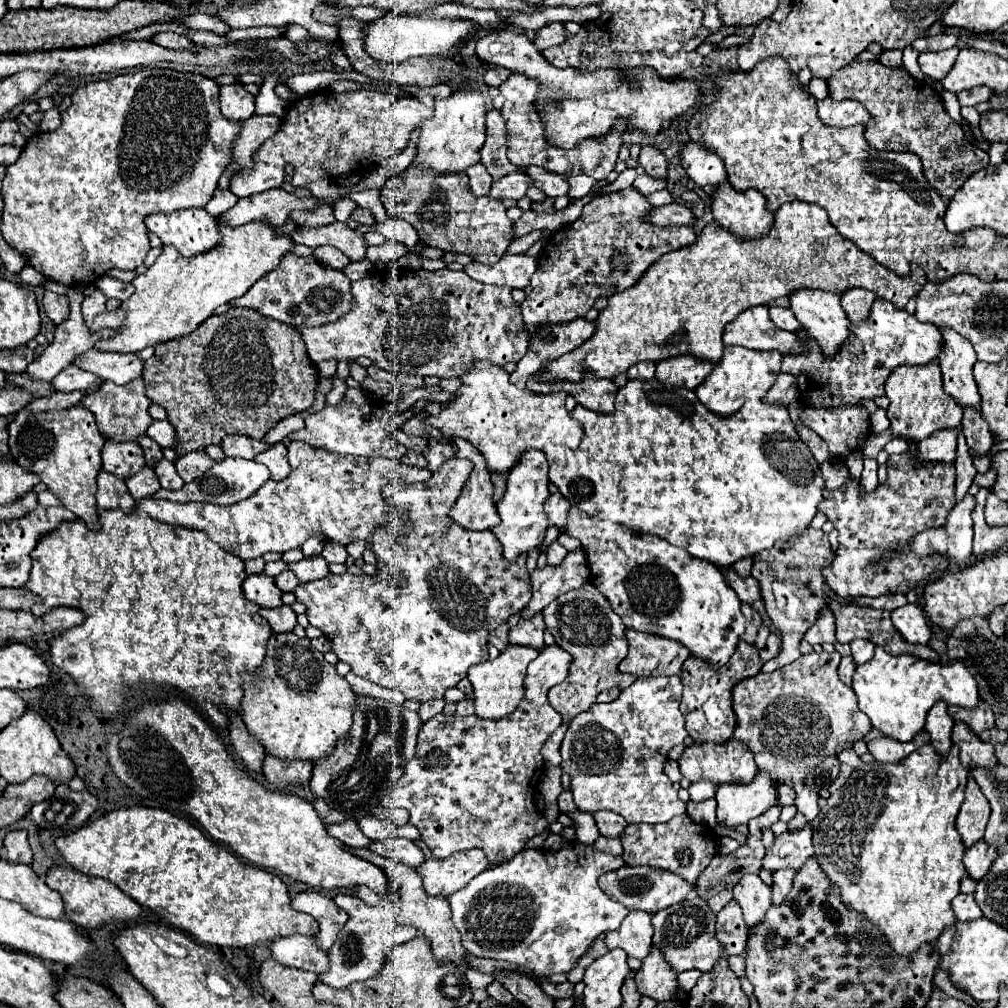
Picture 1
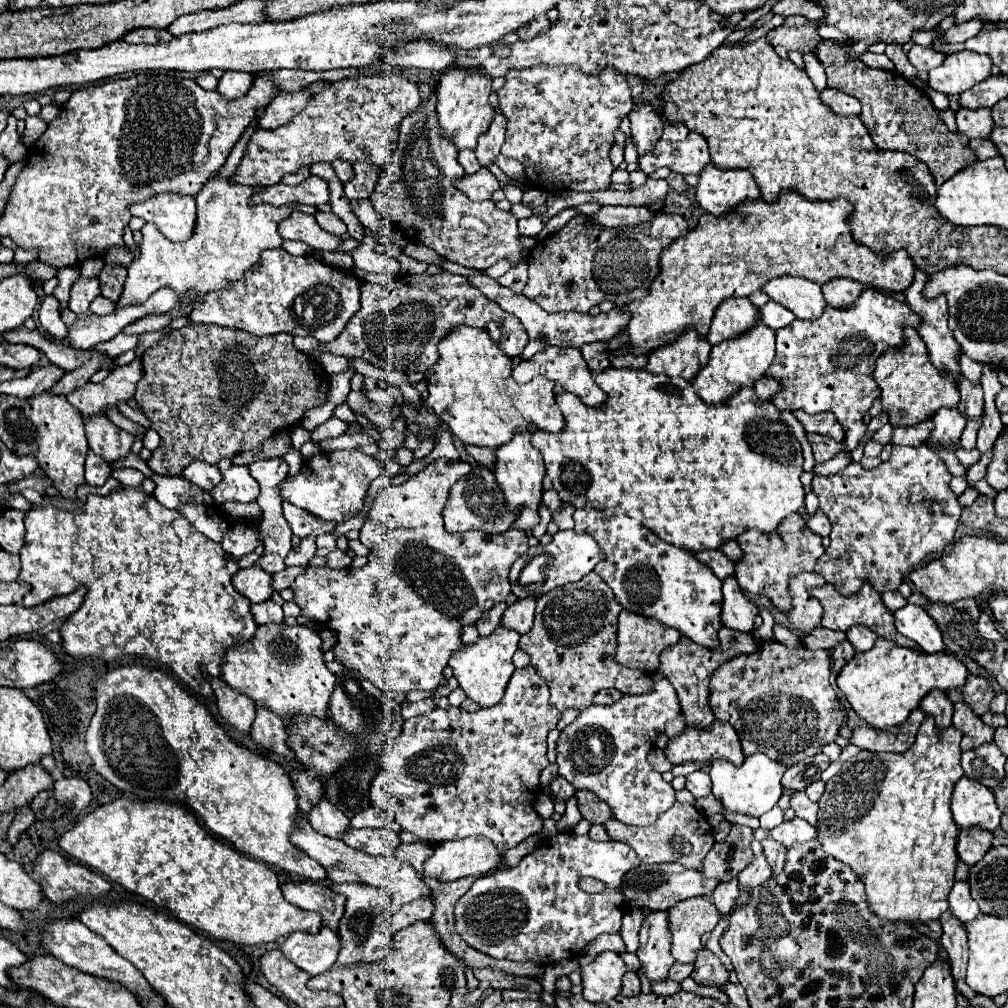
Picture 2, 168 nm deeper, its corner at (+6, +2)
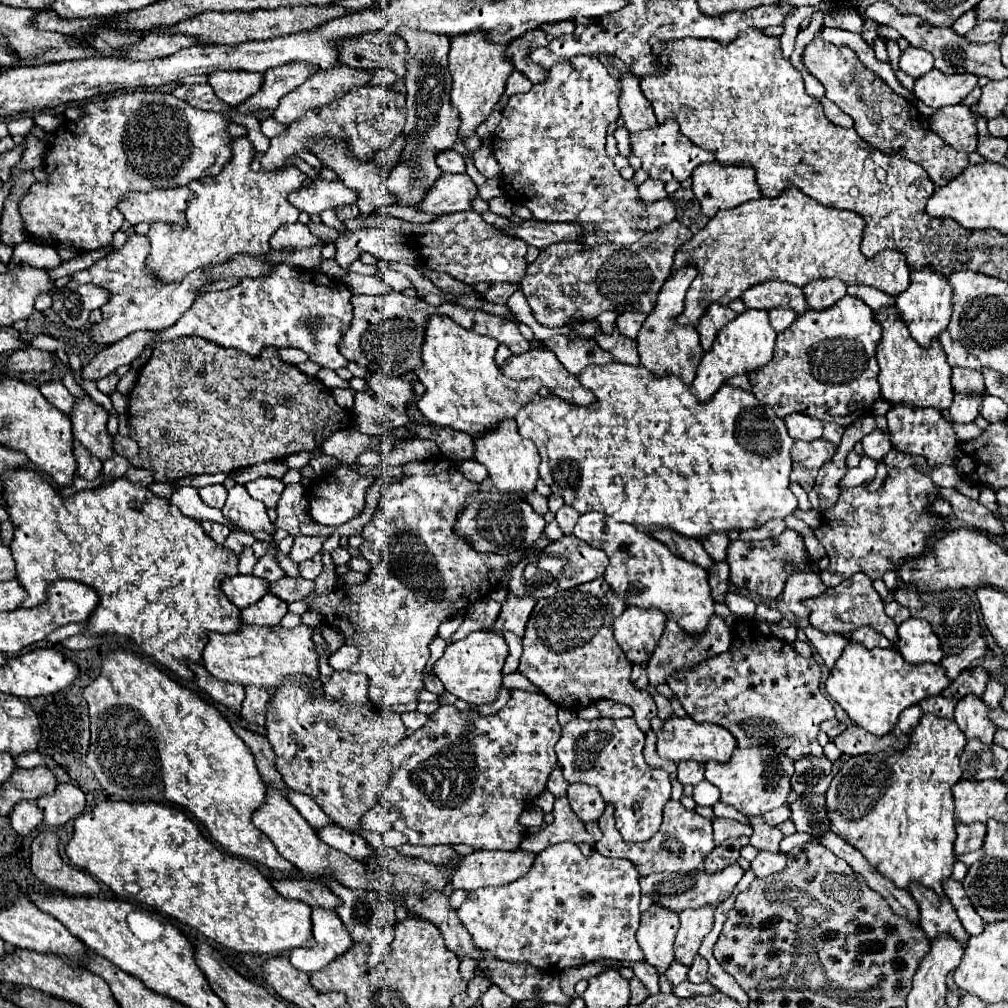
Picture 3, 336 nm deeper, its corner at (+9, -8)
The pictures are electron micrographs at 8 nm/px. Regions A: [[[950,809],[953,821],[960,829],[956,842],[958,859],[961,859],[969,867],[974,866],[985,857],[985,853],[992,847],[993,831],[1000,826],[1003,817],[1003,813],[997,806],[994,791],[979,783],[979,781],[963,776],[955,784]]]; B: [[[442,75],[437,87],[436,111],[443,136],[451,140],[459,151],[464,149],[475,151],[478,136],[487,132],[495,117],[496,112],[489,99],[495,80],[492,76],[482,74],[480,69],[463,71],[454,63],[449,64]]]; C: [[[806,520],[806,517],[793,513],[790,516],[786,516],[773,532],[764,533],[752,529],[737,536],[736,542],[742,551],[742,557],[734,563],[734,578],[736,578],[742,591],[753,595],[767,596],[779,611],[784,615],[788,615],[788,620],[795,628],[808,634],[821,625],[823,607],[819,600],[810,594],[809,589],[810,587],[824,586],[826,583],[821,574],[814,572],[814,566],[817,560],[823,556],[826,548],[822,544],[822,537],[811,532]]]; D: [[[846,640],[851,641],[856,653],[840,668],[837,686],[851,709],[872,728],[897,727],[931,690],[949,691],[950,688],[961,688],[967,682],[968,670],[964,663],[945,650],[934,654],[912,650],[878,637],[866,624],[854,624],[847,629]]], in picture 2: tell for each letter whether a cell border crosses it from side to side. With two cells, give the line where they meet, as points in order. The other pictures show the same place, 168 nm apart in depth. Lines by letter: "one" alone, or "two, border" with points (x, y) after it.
A: two, border (960, 829), (971, 825), (979, 825), (992, 831)
B: one
C: two, border (813, 571), (800, 571), (787, 582), (791, 604), (787, 612), (788, 614)
D: two, border (878, 637), (868, 649), (856, 652)

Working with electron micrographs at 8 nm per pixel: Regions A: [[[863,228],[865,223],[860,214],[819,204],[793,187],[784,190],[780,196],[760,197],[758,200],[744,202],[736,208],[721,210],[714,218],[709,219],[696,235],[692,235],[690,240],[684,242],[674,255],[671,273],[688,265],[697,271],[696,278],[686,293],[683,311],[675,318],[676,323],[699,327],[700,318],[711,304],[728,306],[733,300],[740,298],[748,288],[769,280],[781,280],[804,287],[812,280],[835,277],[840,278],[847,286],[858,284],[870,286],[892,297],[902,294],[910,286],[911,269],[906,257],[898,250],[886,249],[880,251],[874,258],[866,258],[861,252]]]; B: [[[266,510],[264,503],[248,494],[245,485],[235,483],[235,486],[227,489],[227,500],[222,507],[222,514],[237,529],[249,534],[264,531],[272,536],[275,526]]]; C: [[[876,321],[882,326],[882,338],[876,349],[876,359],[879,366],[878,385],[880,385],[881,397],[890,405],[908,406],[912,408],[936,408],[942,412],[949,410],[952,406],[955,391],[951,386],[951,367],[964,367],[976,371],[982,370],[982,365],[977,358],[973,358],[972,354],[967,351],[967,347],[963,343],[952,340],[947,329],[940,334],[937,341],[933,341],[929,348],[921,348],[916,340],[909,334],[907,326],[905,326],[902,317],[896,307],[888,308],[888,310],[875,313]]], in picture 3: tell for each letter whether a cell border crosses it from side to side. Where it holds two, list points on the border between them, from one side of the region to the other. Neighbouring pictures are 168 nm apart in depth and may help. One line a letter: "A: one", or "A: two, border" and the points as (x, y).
A: one
B: one
C: two, border (938, 340), (945, 354), (947, 364), (950, 367)

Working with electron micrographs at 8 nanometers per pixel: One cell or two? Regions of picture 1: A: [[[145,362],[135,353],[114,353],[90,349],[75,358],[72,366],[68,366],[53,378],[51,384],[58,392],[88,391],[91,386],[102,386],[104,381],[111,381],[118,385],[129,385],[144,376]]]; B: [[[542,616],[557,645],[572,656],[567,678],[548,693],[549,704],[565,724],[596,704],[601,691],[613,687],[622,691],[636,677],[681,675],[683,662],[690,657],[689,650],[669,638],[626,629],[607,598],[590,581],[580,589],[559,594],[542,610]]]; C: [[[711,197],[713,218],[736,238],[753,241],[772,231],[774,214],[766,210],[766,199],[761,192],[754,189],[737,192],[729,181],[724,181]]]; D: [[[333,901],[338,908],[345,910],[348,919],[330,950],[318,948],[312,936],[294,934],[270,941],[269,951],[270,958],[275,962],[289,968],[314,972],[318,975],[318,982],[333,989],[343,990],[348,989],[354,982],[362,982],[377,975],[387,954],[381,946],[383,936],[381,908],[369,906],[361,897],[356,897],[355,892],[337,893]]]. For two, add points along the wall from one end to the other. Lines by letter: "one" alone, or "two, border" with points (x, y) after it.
A: two, border (74, 362), (82, 369), (96, 373), (104, 380)
B: two, border (626, 629), (624, 635), (627, 652), (617, 668), (635, 677)
C: one
D: two, border (328, 951), (327, 969), (317, 974)

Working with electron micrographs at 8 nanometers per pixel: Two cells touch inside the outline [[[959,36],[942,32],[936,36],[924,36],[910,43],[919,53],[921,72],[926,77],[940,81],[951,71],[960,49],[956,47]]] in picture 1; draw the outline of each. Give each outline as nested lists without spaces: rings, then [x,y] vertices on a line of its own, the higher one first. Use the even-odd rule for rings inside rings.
[[[942,32],[936,36],[924,36],[922,38],[917,38],[917,40],[910,43],[910,46],[920,53],[938,52],[956,47],[958,40],[958,35],[953,33],[949,34],[949,32]]]
[[[952,47],[938,52],[919,53],[921,72],[925,77],[933,78],[935,81],[943,80],[953,68],[959,52],[959,48]]]

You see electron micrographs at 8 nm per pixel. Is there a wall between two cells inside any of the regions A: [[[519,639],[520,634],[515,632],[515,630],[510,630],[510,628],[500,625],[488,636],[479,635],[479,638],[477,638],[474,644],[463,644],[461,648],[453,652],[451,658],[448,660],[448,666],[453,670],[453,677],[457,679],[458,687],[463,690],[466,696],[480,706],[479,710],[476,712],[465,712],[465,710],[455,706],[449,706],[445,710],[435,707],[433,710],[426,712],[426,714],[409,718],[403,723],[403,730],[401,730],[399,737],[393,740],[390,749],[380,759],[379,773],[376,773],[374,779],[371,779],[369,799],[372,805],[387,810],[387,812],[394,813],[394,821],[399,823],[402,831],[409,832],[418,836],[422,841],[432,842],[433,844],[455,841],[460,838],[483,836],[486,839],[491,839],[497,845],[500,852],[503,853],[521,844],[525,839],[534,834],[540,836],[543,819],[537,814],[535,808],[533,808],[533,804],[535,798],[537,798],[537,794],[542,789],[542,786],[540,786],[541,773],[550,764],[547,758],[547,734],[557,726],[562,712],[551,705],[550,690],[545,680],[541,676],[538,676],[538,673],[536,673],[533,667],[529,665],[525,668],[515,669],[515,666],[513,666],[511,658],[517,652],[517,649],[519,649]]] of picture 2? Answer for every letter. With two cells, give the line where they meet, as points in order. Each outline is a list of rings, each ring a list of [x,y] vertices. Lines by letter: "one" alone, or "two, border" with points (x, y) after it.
A: two, border (515, 669), (506, 683), (501, 699), (489, 707), (480, 708)

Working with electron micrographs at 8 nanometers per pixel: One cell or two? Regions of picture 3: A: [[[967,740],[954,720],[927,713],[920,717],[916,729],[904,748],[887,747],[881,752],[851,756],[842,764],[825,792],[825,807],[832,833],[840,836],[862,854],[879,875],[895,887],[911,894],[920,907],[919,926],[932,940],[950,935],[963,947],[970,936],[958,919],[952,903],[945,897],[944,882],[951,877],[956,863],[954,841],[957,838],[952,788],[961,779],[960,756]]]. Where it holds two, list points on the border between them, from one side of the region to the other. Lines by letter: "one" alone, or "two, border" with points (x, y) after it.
A: two, border (909, 892), (909, 887), (914, 882), (917, 882), (931, 889), (939, 897), (945, 897)

